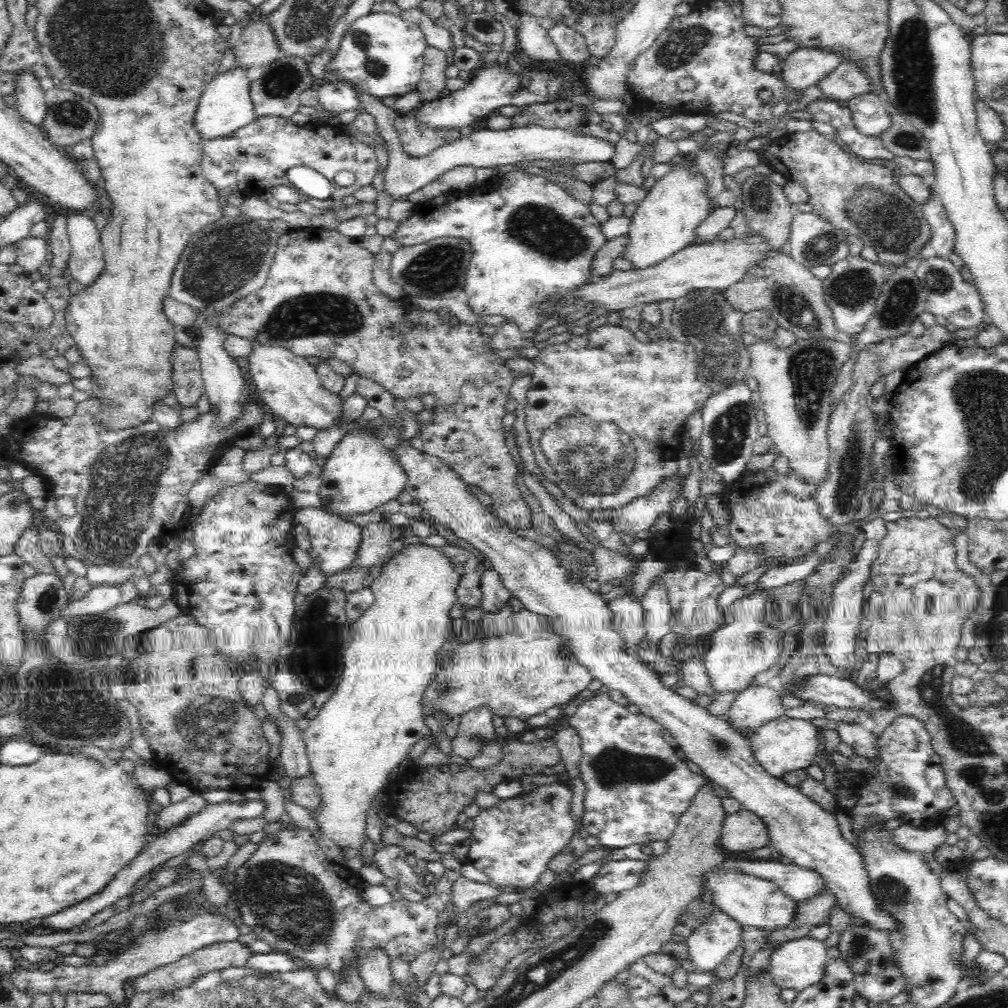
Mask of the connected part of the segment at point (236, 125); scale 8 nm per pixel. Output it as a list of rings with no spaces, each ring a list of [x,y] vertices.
[[[235,65],[218,73],[204,88],[194,115],[195,132],[204,141],[229,137],[257,117],[254,112],[254,103],[250,98],[251,78],[248,76],[248,71],[248,68]]]

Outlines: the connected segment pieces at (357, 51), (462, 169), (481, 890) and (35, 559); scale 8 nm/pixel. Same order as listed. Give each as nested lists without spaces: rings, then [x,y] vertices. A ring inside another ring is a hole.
[[[370,12],[354,20],[343,34],[339,51],[326,65],[327,73],[339,77],[339,80],[344,78],[358,90],[378,98],[402,96],[410,90],[417,90],[427,46],[425,34],[417,24],[386,12]]]
[[[467,165],[452,168],[426,184],[422,189],[408,194],[405,200],[416,206],[427,202],[430,198],[440,197],[454,191],[465,191],[467,188],[475,186],[476,170],[476,168]]]
[[[461,876],[452,885],[451,901],[454,907],[451,914],[458,914],[468,909],[477,900],[484,900],[484,898],[492,898],[501,894],[492,884],[478,883],[471,881]]]
[[[34,525],[26,529],[20,540],[15,544],[15,553],[22,557],[22,560],[36,570],[37,573],[59,576],[58,571],[50,561],[51,557],[44,554],[40,548],[38,531],[36,531]]]

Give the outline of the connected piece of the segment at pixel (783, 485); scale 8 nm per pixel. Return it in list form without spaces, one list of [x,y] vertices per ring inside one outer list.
[[[772,467],[764,472],[746,470],[742,478],[732,484],[724,495],[725,509],[729,516],[730,538],[742,548],[763,546],[761,548],[763,550],[761,562],[766,562],[768,558],[783,558],[785,564],[788,565],[795,562],[796,556],[800,556],[800,560],[802,560],[808,552],[810,553],[812,546],[828,540],[828,536],[836,530],[820,514],[813,496],[813,488],[804,481],[800,481],[796,477],[778,475]]]

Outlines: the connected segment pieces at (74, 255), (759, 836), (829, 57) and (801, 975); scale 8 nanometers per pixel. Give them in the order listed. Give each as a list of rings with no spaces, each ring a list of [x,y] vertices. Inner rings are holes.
[[[72,214],[67,220],[71,244],[68,266],[72,279],[82,287],[90,287],[104,268],[105,254],[101,243],[101,230],[91,216]]]
[[[740,809],[724,819],[719,842],[730,852],[746,852],[768,846],[770,839],[764,821],[753,812]]]
[[[798,47],[780,65],[780,79],[793,92],[802,92],[817,84],[834,70],[843,59],[832,49]]]
[[[811,937],[791,939],[776,949],[769,959],[771,980],[782,989],[804,990],[820,982],[829,959],[824,940]]]

